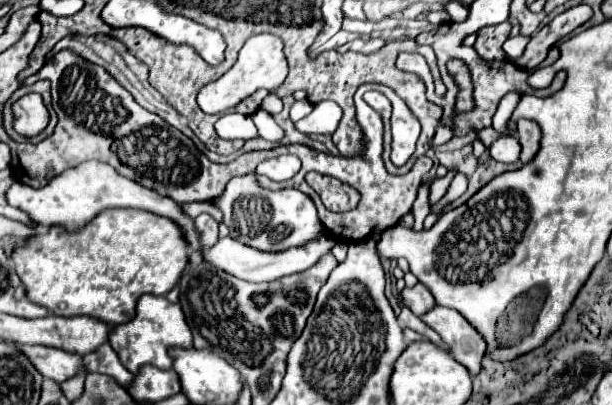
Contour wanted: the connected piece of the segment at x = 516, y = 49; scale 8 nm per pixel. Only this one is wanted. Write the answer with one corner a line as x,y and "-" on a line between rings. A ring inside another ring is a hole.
523,35
509,37
509,39
505,41
505,45
503,45
503,49
505,49
505,53
507,53
507,59
513,61
513,59
521,57
523,51
525,51
525,45
527,45
527,43
529,43
529,37
523,37

